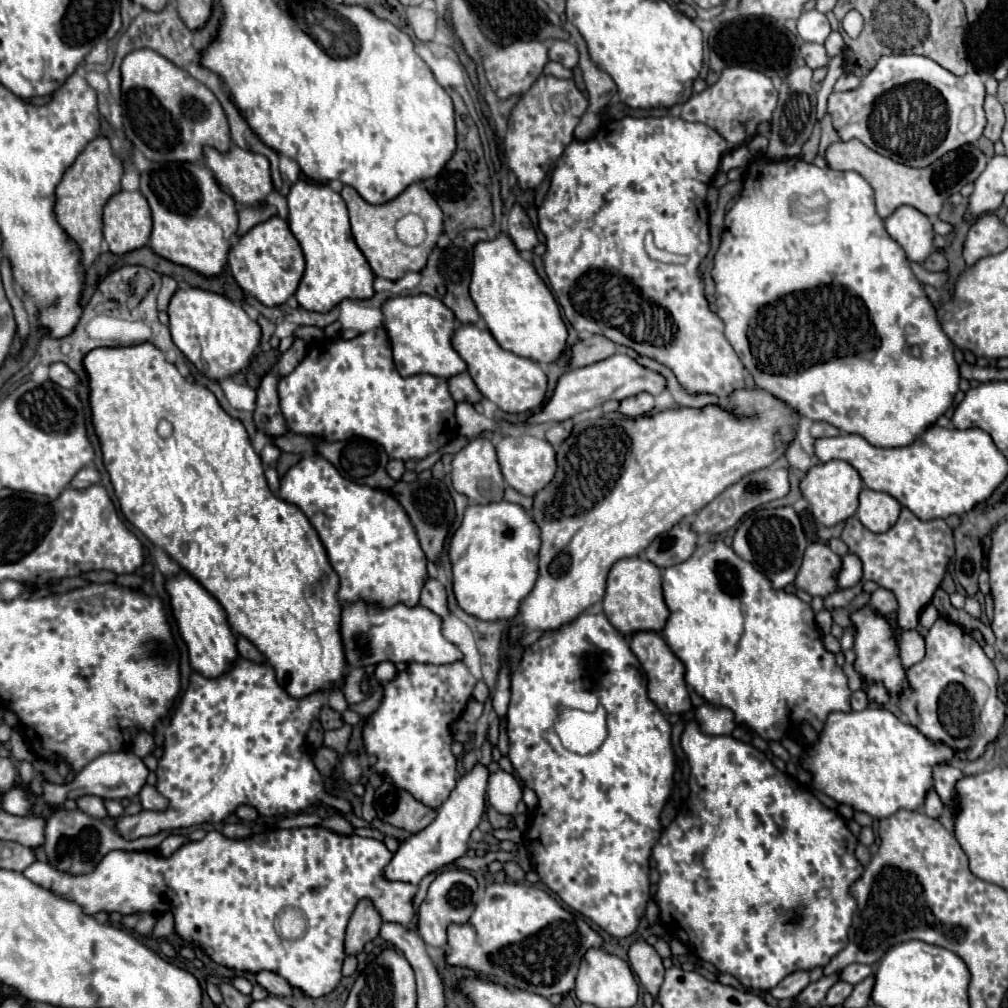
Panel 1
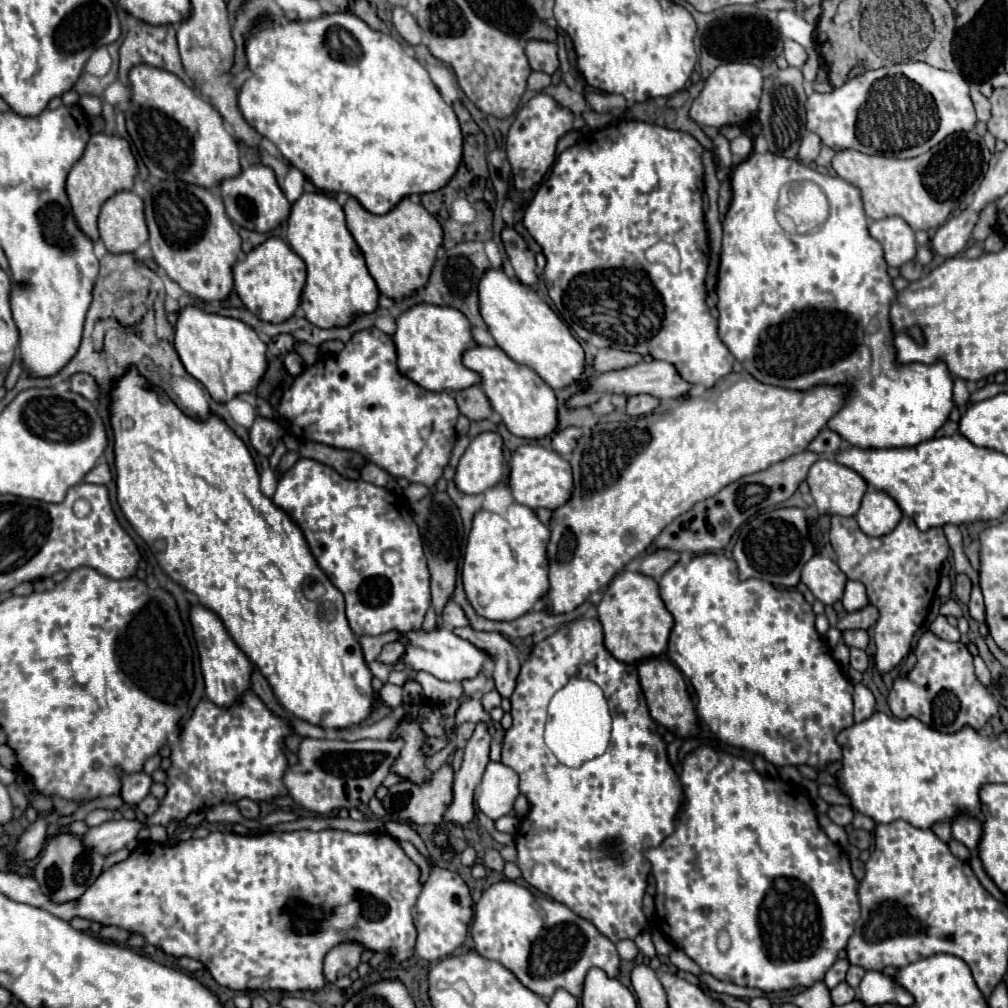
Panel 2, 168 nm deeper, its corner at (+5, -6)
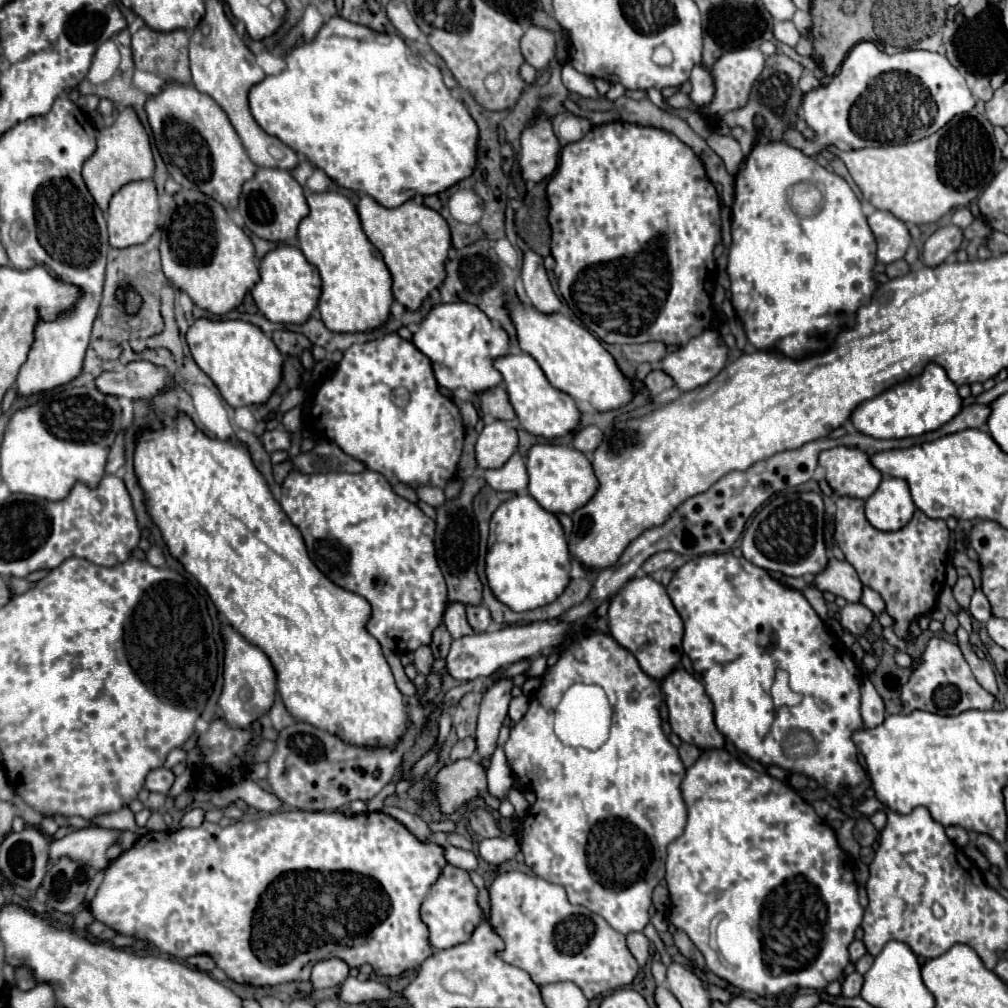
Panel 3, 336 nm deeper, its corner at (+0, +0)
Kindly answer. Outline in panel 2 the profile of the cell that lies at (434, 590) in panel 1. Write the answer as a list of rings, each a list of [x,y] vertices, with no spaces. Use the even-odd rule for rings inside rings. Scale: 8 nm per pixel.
[[[449,601],[443,609],[443,623],[447,627],[465,627],[465,625],[469,625],[469,619],[455,601]]]

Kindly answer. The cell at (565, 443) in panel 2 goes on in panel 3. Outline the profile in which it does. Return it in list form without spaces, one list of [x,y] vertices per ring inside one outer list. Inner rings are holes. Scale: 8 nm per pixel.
[[[588,425],[588,427],[582,427],[574,433],[572,447],[582,451],[582,453],[592,453],[594,447],[598,447],[600,441],[602,441],[602,431],[594,425]]]

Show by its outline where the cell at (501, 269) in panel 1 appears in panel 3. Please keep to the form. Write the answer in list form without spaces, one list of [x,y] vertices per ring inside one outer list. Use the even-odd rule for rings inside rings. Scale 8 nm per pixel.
[[[520,299],[506,301],[504,307],[516,329],[520,349],[538,361],[556,389],[590,403],[596,411],[618,409],[632,399],[630,381],[620,373],[612,355],[582,324],[561,312],[542,313],[534,307],[526,307]]]

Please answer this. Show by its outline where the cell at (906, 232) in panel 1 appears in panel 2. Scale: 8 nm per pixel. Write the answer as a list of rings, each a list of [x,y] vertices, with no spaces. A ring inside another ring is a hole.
[[[901,217],[871,221],[869,235],[881,243],[889,267],[901,267],[903,263],[915,259],[915,233]]]

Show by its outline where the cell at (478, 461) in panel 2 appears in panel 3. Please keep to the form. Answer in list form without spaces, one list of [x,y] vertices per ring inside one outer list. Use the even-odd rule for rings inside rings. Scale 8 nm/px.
[[[488,421],[476,441],[476,461],[482,469],[500,469],[516,451],[518,435],[504,421]]]

